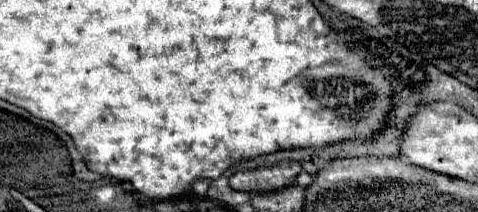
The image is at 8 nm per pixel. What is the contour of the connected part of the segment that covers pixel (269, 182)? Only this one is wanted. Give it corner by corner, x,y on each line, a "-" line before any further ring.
279,162
275,166
257,168
257,170
245,170
235,172
229,178
229,184
233,190
241,192
267,192
267,190
279,190
287,186
301,170
299,162

